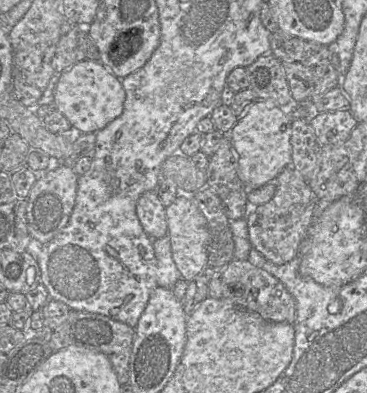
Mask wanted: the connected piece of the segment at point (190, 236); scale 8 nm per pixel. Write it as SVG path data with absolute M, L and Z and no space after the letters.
M179 194L166 207L166 218L173 260L181 274L181 277L172 289L176 298L183 301L188 283L202 272L207 263L209 231L206 219L194 200L194 195L193 197L186 197Z

